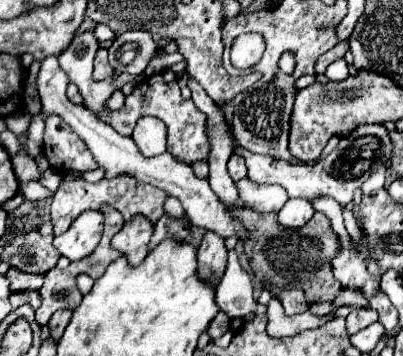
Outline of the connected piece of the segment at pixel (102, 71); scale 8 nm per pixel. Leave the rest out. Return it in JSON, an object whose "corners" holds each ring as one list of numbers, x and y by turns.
{"corners":[[99,50,95,56,95,72,93,72,93,80,105,80,107,76,113,74,113,68,109,68,107,62,107,50]]}

